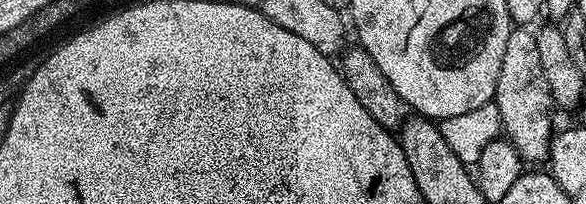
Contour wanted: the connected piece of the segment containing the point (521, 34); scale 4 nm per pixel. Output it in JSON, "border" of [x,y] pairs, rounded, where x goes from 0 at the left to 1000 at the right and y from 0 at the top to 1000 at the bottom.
{"border":[[[899,132],[874,137],[869,172],[869,211],[862,211],[862,289],[855,289],[855,368],[848,368],[848,426],[845,431],[845,520],[855,544],[857,647],[863,686],[872,696],[874,721],[892,775],[894,794],[920,789],[940,745],[940,534],[944,500],[937,407],[930,387],[930,348],[923,348],[923,284],[916,255],[916,191],[913,162]]]}

